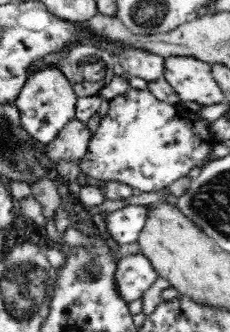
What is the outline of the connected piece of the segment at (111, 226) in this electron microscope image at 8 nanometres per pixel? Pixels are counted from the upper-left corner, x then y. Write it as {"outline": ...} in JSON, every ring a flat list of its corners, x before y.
{"outline":[[127,205,123,209,105,214,106,227,117,245,123,248,138,242,148,219,148,209,139,205]]}

